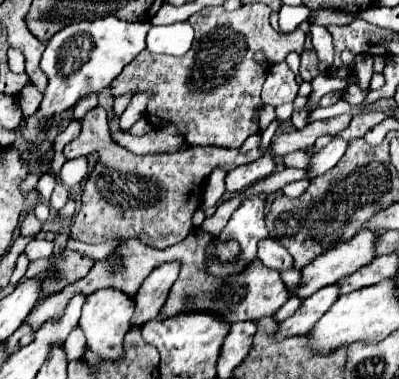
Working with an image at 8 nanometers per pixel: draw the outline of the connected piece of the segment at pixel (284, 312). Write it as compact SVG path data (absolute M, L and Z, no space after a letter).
M290 296L290 300L274 314L274 318L278 318L278 322L282 322L282 320L286 320L286 318L290 318L294 312L296 312L296 308L300 306L300 298L298 296Z

